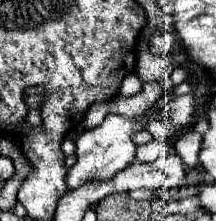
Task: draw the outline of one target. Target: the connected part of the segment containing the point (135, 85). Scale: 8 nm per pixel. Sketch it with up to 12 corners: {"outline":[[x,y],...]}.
{"outline":[[128,76],[112,96],[134,96],[142,90],[142,82],[136,76]]}

